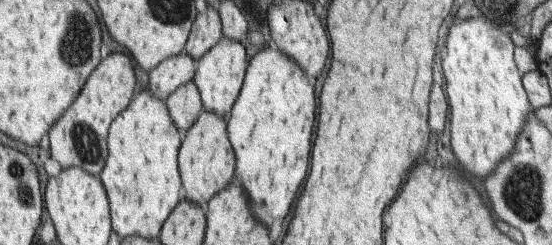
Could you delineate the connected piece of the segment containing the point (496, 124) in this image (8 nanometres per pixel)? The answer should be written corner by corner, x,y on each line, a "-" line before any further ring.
485,17
465,19
455,23
447,35
445,53
441,62
447,84
451,119
451,147
459,167
471,177
485,177
515,149
515,141
527,123
529,111
533,109
522,84
523,74
519,72
513,58
515,45
511,41
511,27
491,23

